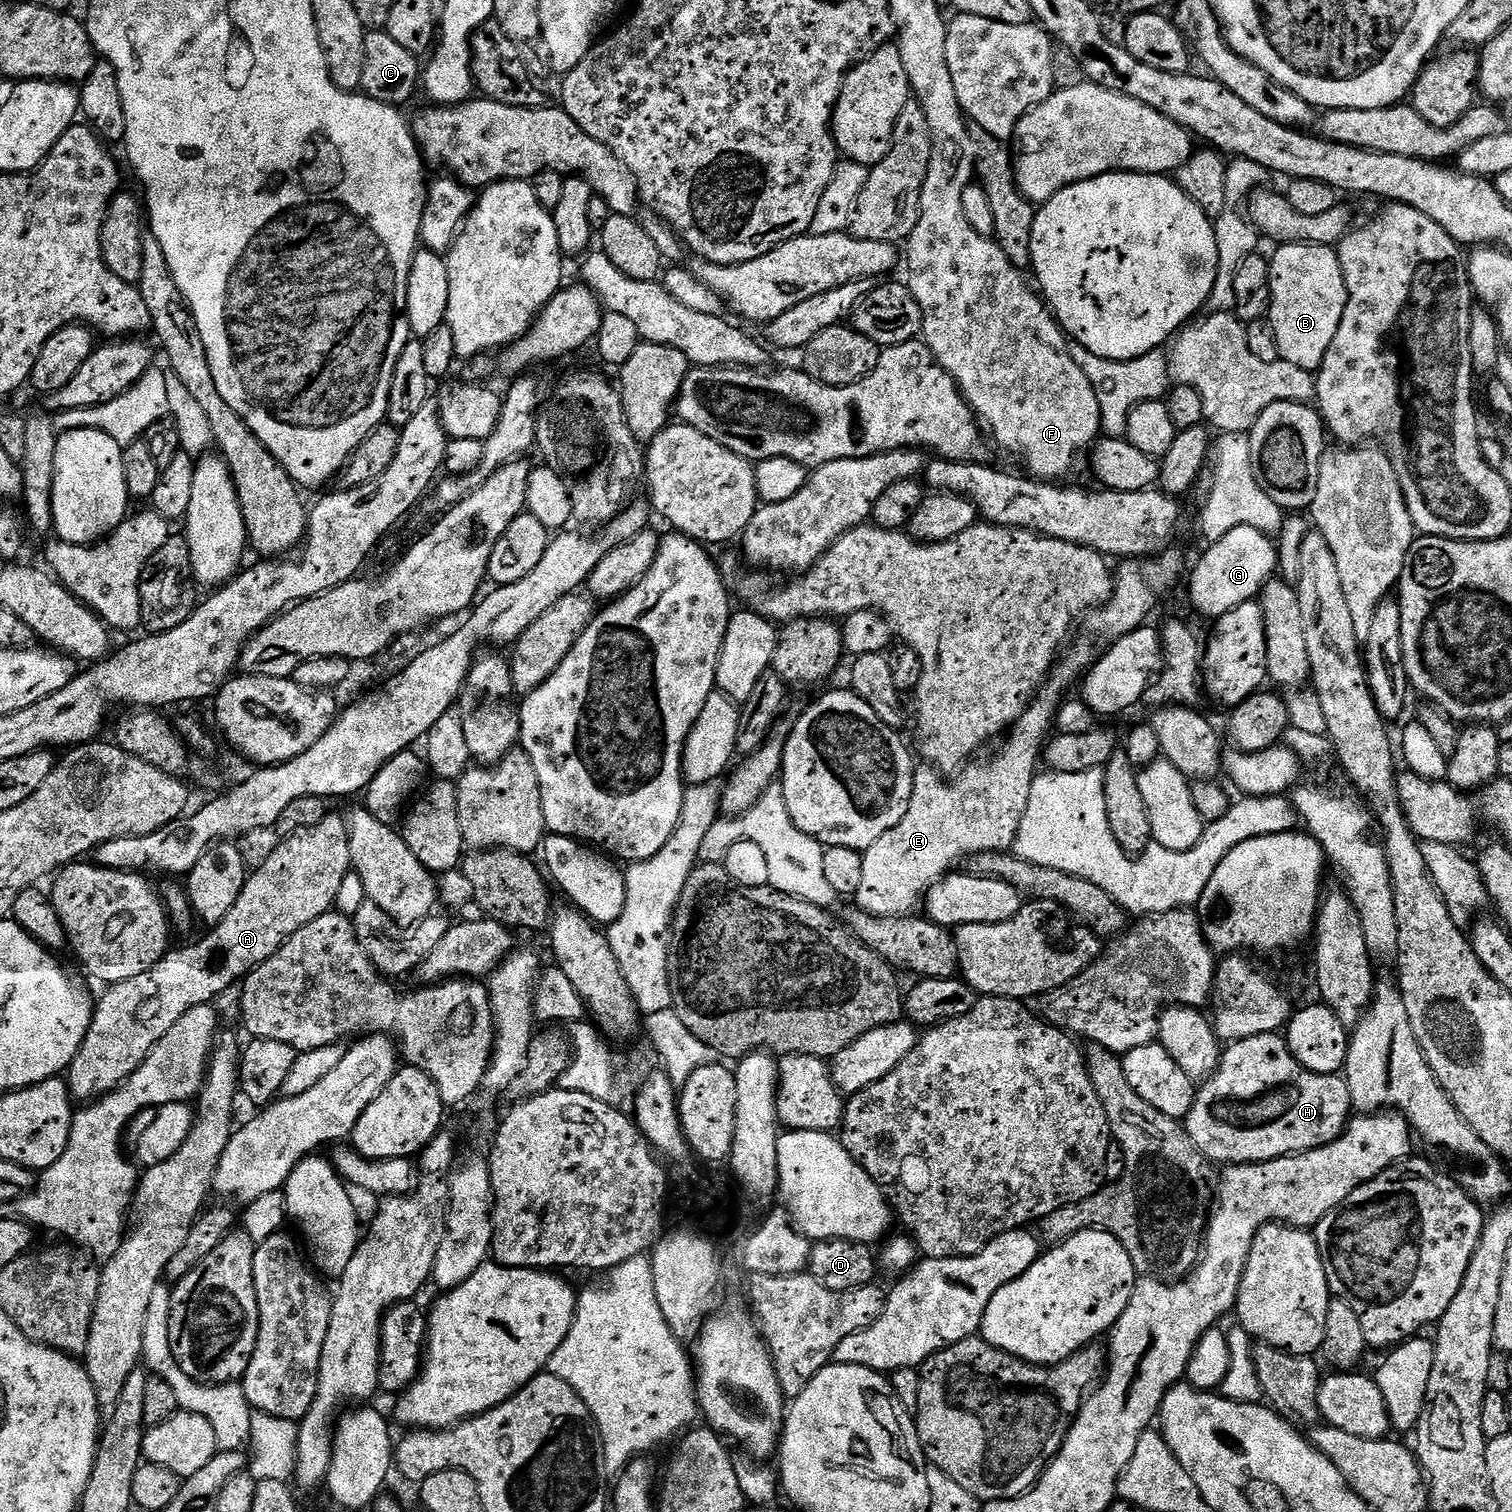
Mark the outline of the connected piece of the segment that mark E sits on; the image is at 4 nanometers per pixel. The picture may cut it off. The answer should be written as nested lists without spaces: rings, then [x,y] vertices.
[[[1169,550],[1155,558],[1128,558],[1121,564],[1124,565],[1120,569],[1117,567],[1114,572],[1111,599],[1088,613],[1083,621],[1085,632],[1080,637],[1077,635],[1076,645],[1074,640],[1071,647],[1059,657],[1058,663],[1053,667],[1048,679],[1044,681],[1043,688],[1037,692],[1035,700],[1029,704],[1019,720],[1012,725],[1003,741],[1005,744],[1001,746],[1000,753],[989,764],[969,763],[959,775],[949,780],[931,766],[920,766],[924,768],[915,769],[910,806],[906,814],[902,814],[902,822],[886,830],[886,834],[882,834],[882,838],[878,838],[874,846],[863,851],[862,886],[858,886],[856,891],[855,907],[872,916],[911,916],[921,907],[926,893],[939,880],[949,875],[955,869],[952,867],[959,860],[967,861],[983,852],[1006,852],[1015,845],[1018,826],[1022,826],[1022,814],[1026,814],[1026,802],[1030,802],[1030,786],[1038,775],[1036,763],[1041,763],[1042,749],[1050,736],[1048,731],[1053,731],[1057,712],[1062,701],[1069,695],[1068,687],[1076,679],[1077,683],[1087,673],[1088,669],[1096,663],[1102,650],[1115,644],[1126,634],[1145,627],[1149,623],[1148,615],[1155,610],[1160,595],[1170,591],[1180,576],[1180,556],[1175,550]]]

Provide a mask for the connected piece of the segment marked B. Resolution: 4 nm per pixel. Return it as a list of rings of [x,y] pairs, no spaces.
[[[1281,244],[1275,251],[1276,253],[1271,253],[1270,256],[1272,305],[1267,319],[1272,325],[1274,338],[1278,342],[1280,359],[1290,362],[1302,370],[1315,373],[1326,358],[1326,350],[1330,350],[1330,342],[1334,342],[1334,334],[1338,334],[1342,314],[1348,305],[1342,266],[1336,256],[1335,247],[1327,248],[1317,244]]]

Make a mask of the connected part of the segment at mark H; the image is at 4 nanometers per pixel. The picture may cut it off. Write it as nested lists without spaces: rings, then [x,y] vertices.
[[[1271,1032],[1231,1041],[1223,1049],[1218,1070],[1199,1085],[1194,1106],[1186,1117],[1186,1127],[1196,1149],[1213,1165],[1264,1164],[1283,1156],[1312,1152],[1334,1142],[1344,1135],[1353,1112],[1343,1075],[1327,1076],[1306,1070],[1290,1054],[1287,1039]]]

